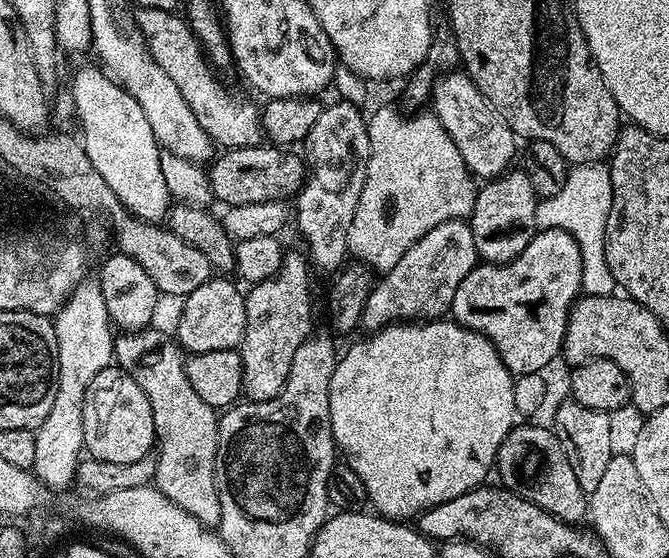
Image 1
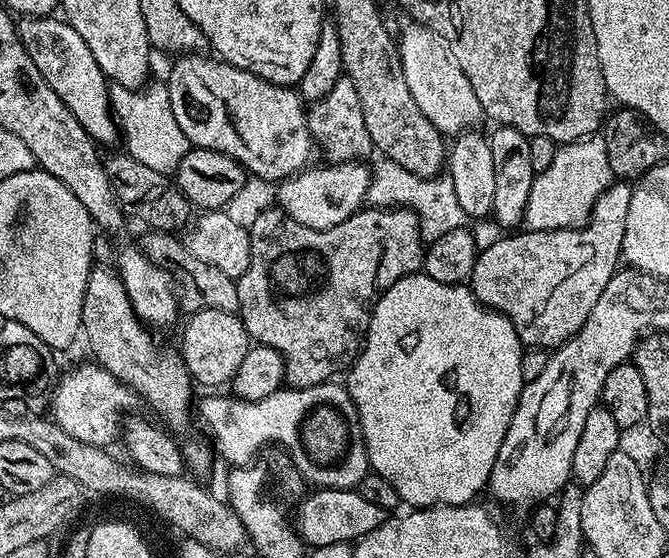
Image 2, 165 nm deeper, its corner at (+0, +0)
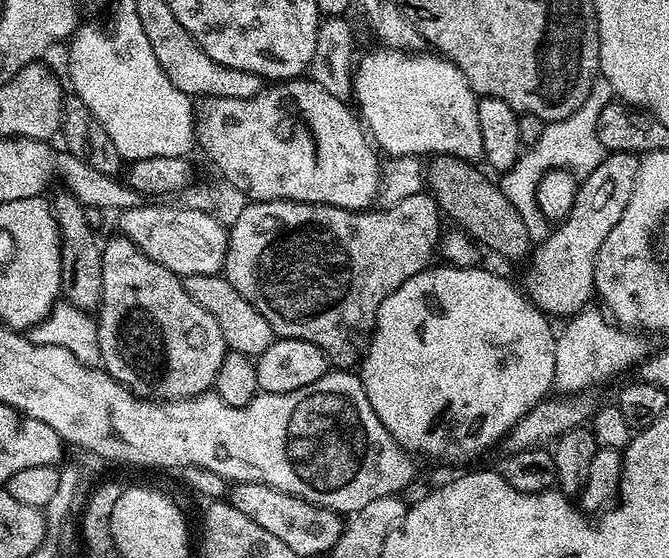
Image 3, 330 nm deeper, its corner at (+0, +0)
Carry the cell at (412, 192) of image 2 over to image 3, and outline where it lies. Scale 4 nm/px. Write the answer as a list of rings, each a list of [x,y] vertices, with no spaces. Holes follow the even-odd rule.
[[[603,78],[595,80],[586,102],[582,102],[582,106],[574,114],[570,114],[570,118],[545,123],[542,138],[538,138],[538,142],[527,145],[521,151],[516,165],[499,177],[498,185],[502,194],[522,216],[533,242],[544,240],[550,231],[549,221],[536,205],[536,187],[548,172],[563,170],[571,172],[576,178],[583,178],[589,176],[603,162],[606,151],[598,138],[599,115],[607,104],[613,103],[613,100],[614,93],[610,82],[606,82]]]

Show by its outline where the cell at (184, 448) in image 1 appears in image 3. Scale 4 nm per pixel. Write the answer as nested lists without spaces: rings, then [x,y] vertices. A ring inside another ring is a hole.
[[[60,190],[56,197],[51,197],[52,213],[56,219],[56,225],[60,231],[60,253],[62,254],[62,282],[60,283],[60,291],[63,299],[67,303],[78,306],[83,312],[92,312],[99,309],[100,299],[102,298],[102,240],[99,240],[97,229],[90,226],[90,222],[86,222],[86,214],[84,213],[84,205],[78,202],[78,198],[74,198],[72,193],[67,190]]]

